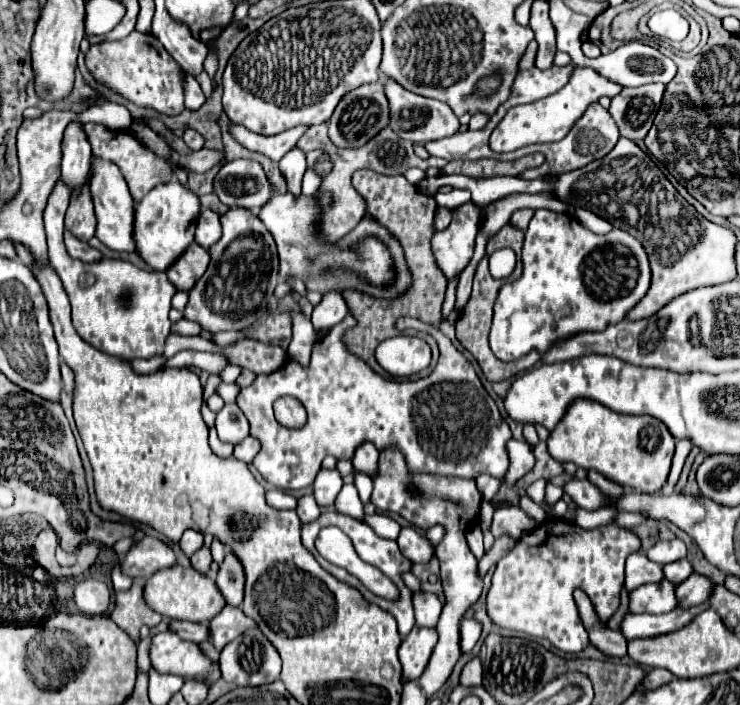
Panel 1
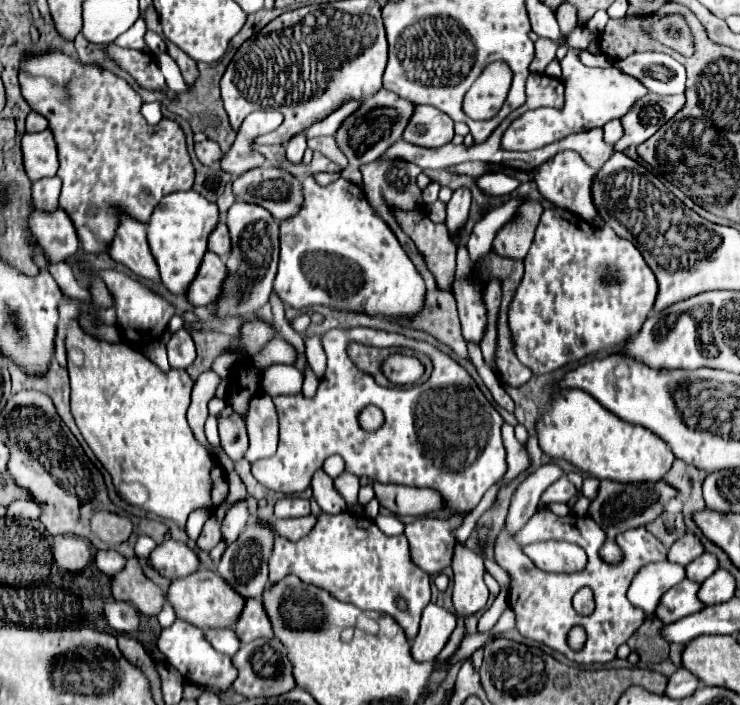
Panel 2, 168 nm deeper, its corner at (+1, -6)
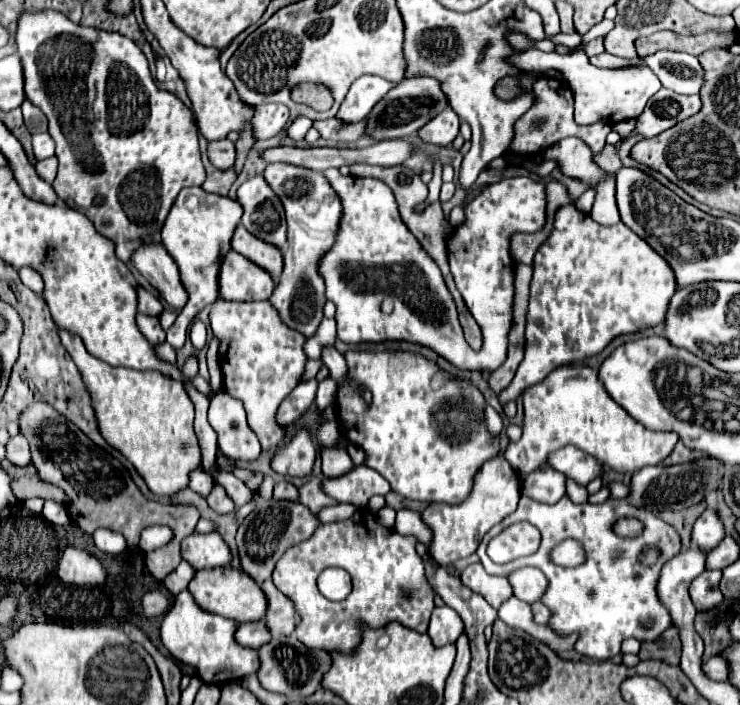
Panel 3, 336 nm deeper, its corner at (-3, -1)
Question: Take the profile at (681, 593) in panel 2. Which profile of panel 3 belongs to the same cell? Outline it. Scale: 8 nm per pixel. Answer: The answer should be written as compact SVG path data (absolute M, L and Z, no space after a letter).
M704 571L690 583L690 589L688 589L690 599L698 613L706 613L706 611L714 609L724 599L724 595L718 589L720 575L722 575L722 571Z

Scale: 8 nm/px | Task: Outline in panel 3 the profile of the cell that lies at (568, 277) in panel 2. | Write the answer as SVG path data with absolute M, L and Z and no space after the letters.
M574 205L556 211L554 229L536 251L536 265L530 281L530 301L526 313L526 353L512 383L498 393L500 407L514 401L526 387L540 383L550 371L562 365L580 363L598 355L618 335L630 335L664 321L668 299L676 293L676 279L664 259L644 243L622 221L616 225L600 225Z

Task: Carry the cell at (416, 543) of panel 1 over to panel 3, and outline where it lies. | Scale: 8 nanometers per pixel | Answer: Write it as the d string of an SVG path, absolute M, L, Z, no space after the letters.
M502 455L484 463L480 475L476 475L476 487L472 489L472 495L464 503L460 505L432 503L422 511L422 521L432 531L432 541L428 545L430 557L438 565L446 567L462 557L472 555L478 549L482 537L506 515L516 511L518 499L520 499L520 479L516 471L510 467L510 463Z

